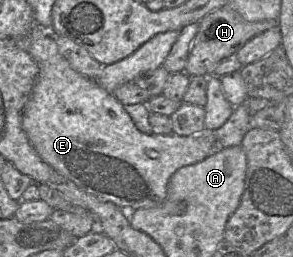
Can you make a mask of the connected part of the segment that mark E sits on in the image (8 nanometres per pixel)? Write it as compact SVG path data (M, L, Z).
M36 25L28 35L18 40L18 46L26 50L39 67L22 117L22 126L30 143L44 162L99 199L129 211L156 207L165 200L168 182L179 168L200 162L220 148L217 147L214 132L204 131L187 136L141 132L114 93L70 66L59 52L50 29Z

